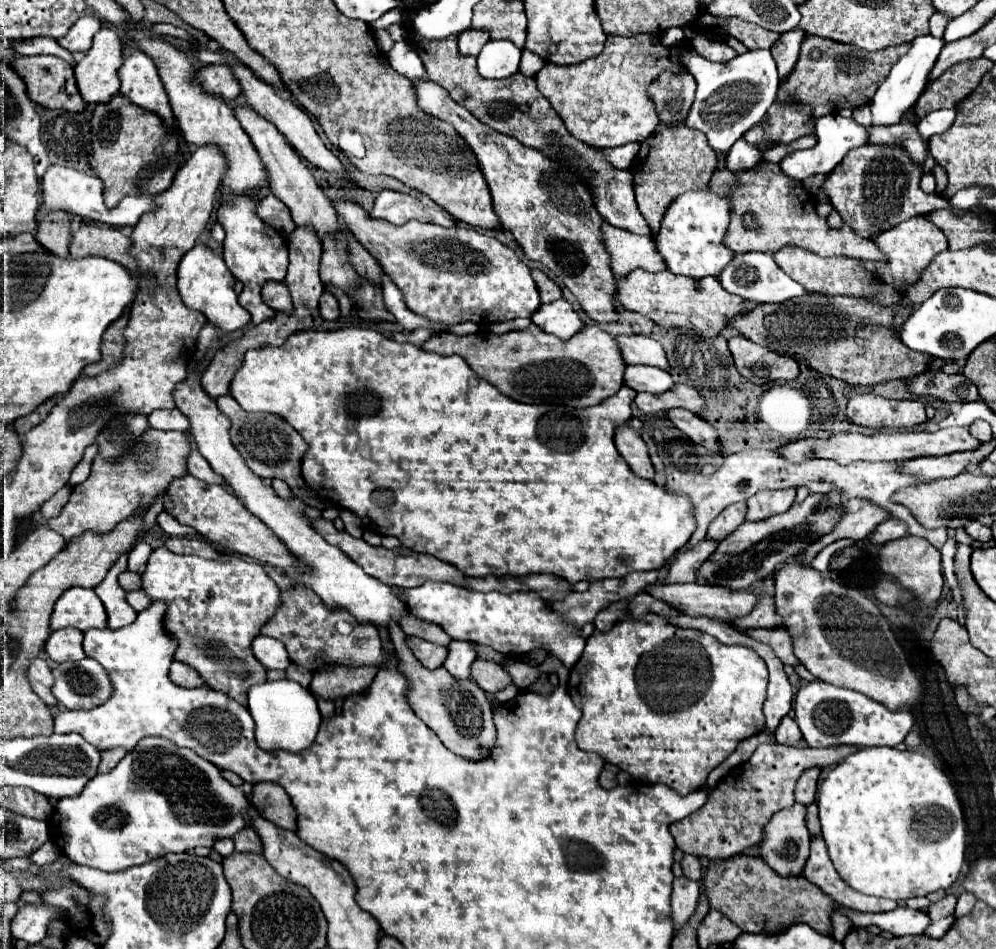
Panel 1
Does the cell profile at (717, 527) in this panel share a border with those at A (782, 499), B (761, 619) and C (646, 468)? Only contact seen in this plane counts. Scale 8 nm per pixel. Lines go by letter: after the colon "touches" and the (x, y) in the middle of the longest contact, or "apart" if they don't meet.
A: touches (745, 511)
B: apart
C: apart

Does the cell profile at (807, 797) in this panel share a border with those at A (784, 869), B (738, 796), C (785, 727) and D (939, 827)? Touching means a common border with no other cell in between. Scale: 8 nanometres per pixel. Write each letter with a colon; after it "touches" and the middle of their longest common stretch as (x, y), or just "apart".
A: touches (801, 803)
B: touches (799, 777)
C: apart
D: touches (816, 794)

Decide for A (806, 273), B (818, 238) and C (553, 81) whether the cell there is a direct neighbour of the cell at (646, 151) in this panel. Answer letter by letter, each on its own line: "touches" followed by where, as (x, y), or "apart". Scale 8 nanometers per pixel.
A: apart
B: touches (711, 175)
C: touches (649, 135)

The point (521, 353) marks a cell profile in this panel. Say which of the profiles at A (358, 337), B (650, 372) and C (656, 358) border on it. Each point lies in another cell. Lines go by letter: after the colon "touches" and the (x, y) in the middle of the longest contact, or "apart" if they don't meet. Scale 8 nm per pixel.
A: touches (508, 395)
B: touches (623, 374)
C: touches (619, 350)

